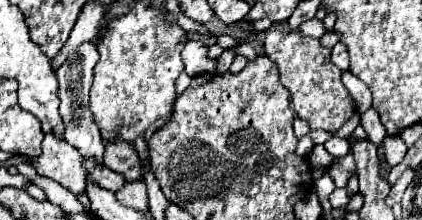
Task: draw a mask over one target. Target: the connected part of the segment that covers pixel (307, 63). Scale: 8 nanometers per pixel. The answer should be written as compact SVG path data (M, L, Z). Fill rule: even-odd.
M269 30L263 44L265 56L277 64L281 84L291 92L291 102L301 120L307 120L311 130L337 132L353 114L355 104L341 82L341 70L331 62L331 50L321 46L317 38L299 36L299 32Z

